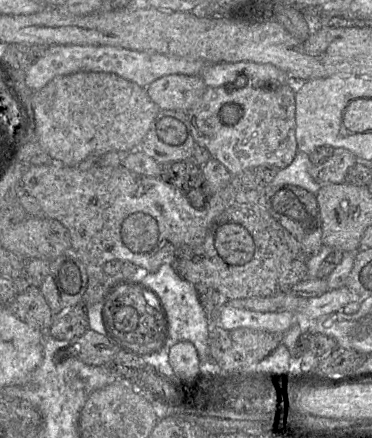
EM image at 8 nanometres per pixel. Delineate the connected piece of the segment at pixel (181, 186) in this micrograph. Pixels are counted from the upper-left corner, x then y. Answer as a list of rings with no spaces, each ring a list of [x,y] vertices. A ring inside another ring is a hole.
[[[194,160],[178,161],[161,165],[160,178],[184,193],[192,189],[206,191],[202,167]]]

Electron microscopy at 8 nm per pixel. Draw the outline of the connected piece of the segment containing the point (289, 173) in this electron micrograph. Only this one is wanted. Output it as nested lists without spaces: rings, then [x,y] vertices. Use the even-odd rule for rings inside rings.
[[[298,152],[293,162],[286,168],[280,169],[268,185],[294,185],[316,195],[322,185],[311,177],[310,167],[309,154]]]

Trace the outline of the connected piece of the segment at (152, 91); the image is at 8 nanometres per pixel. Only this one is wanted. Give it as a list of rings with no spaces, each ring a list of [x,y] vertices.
[[[172,74],[152,82],[147,88],[150,99],[160,110],[189,112],[207,89],[201,76]]]

